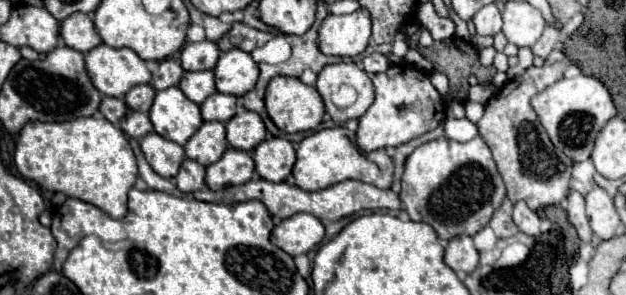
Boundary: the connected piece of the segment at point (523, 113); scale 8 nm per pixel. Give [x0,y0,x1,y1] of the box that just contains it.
[476,62,574,210]

